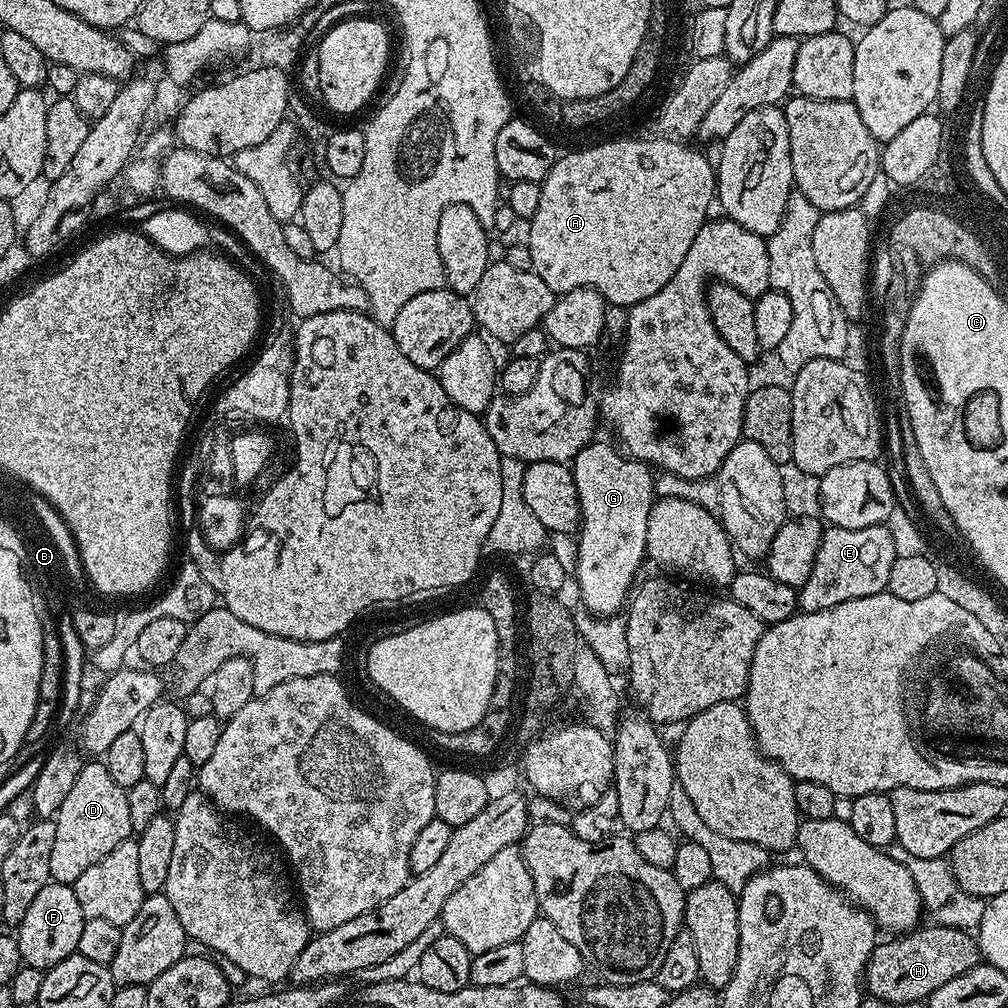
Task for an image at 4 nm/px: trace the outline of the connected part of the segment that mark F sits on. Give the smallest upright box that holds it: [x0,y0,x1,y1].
[15,882,85,970]

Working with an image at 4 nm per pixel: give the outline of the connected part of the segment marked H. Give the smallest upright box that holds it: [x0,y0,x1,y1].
[864,927,982,1002]

